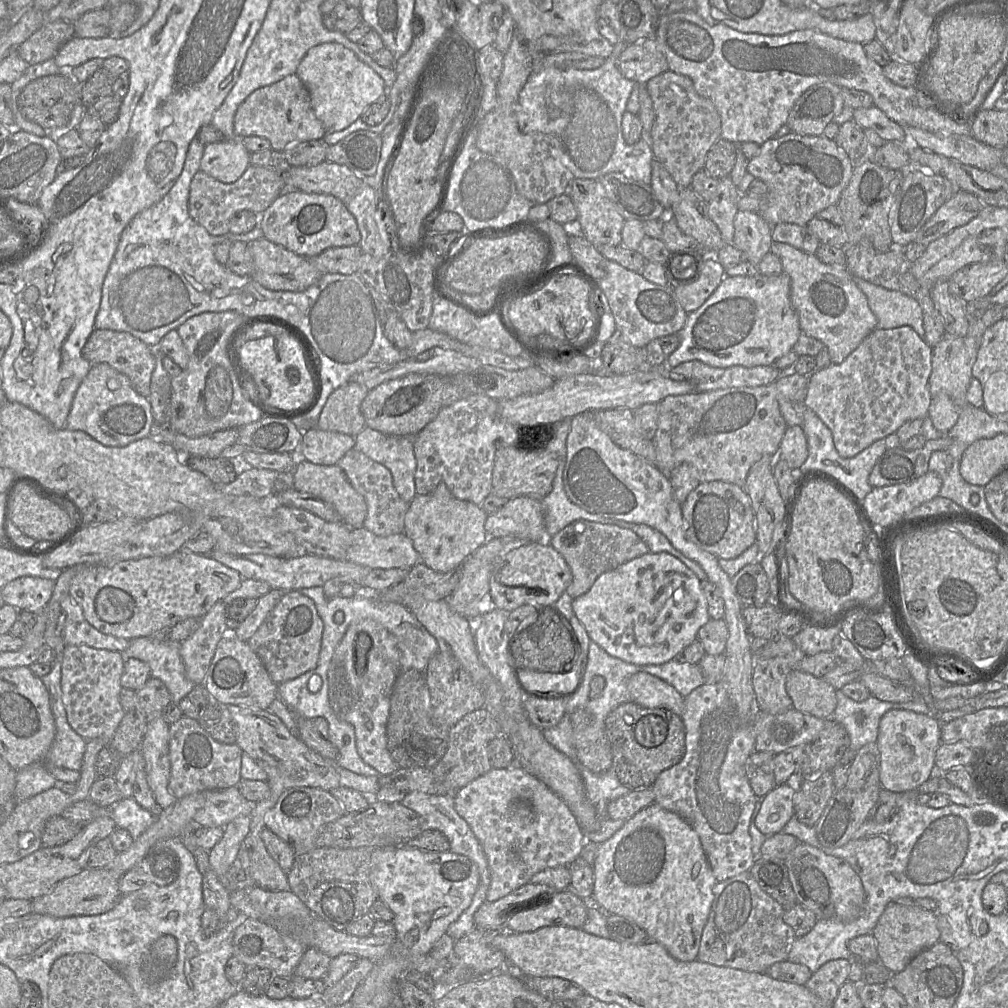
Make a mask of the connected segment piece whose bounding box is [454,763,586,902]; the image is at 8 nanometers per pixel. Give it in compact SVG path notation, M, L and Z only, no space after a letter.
M516 763L506 768L492 767L487 773L456 791L454 796L455 810L469 824L488 861L491 880L486 900L489 902L531 883L531 878L539 871L549 867L568 867L580 856L586 841L585 833L569 807L544 783Z

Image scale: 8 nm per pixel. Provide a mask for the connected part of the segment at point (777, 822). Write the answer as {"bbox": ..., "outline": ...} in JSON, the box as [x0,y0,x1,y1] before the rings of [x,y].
{"bbox":[756,784,796,837],"outline":[[[787,784],[777,785],[763,797],[756,817],[757,829],[767,837],[782,833],[789,820],[795,816],[794,796],[796,788]]]}

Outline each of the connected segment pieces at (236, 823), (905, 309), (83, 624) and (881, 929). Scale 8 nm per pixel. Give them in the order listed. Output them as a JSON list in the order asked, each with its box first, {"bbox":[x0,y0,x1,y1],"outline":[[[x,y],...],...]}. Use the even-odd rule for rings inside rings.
[{"bbox":[209,815,251,877],"outline":[[[240,815],[224,827],[222,838],[209,851],[209,863],[217,877],[237,860],[243,840],[249,834],[251,815]]]},{"bbox":[853,278,925,341],"outline":[[[853,278],[858,288],[866,296],[868,305],[877,318],[876,329],[910,326],[925,341],[922,309],[915,299],[864,279]]]},{"bbox":[61,594,130,652],"outline":[[[68,594],[61,598],[61,608],[66,619],[63,639],[67,645],[87,645],[96,649],[123,652],[129,646],[130,640],[104,634],[94,628],[84,617],[81,606]]]},{"bbox":[872,902,940,973],"outline":[[[891,902],[872,931],[876,940],[879,961],[891,973],[903,971],[922,950],[940,941],[937,914],[920,907],[904,906]]]}]

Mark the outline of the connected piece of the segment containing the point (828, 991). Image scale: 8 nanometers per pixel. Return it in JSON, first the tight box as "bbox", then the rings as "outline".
{"bbox":[805,959,851,1005],"outline":[[[836,959],[822,965],[806,982],[805,987],[825,1004],[832,1005],[841,986],[848,981],[851,961]]]}

